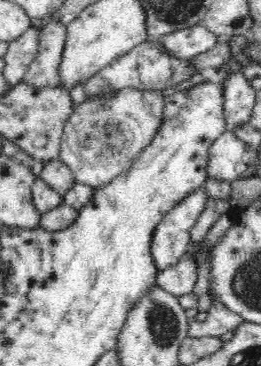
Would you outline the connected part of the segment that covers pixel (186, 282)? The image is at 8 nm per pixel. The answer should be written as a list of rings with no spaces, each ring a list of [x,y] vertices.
[[[186,253],[182,255],[180,263],[172,267],[166,267],[165,271],[160,271],[157,276],[156,285],[162,290],[176,295],[190,295],[198,280],[198,264]]]

